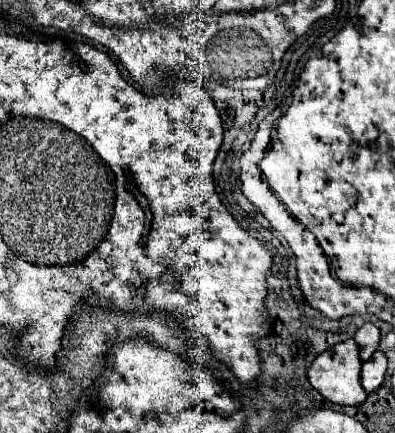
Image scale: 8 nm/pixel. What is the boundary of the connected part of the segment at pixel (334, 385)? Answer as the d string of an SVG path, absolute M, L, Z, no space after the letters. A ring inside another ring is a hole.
M345 340L333 348L329 348L327 352L319 354L309 368L307 378L309 378L311 386L333 404L341 404L341 406L363 404L367 398L367 392L363 392L363 386L361 386L361 366L363 366L363 362L359 358L357 342Z

